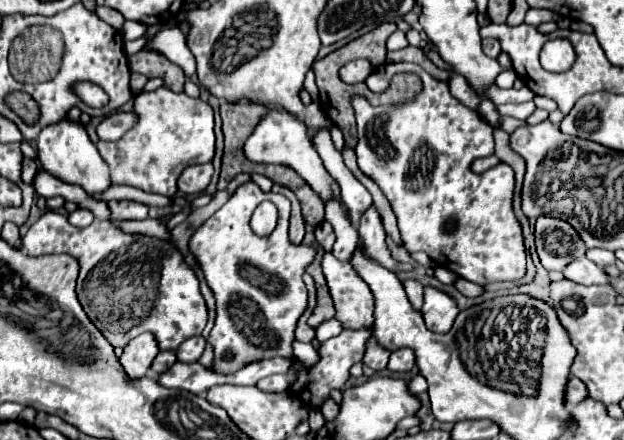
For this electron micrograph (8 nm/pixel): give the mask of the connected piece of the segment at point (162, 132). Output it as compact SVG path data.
M165 86L153 92L141 92L135 96L133 112L137 112L139 120L121 140L117 142L99 142L99 154L109 164L113 184L127 184L141 188L145 192L157 192L173 198L177 194L177 176L185 166L211 162L215 154L215 134L213 134L213 108L201 98L191 98L185 92L173 92Z

